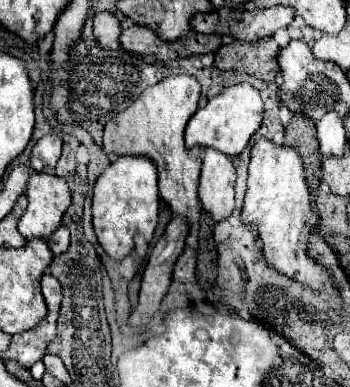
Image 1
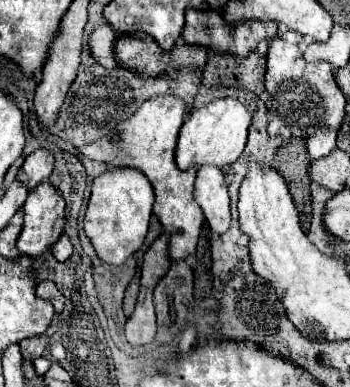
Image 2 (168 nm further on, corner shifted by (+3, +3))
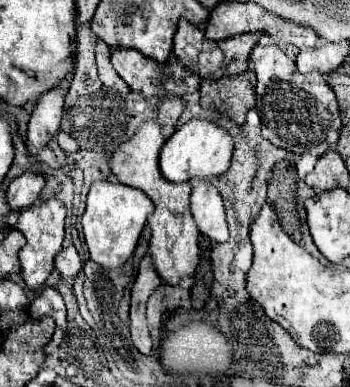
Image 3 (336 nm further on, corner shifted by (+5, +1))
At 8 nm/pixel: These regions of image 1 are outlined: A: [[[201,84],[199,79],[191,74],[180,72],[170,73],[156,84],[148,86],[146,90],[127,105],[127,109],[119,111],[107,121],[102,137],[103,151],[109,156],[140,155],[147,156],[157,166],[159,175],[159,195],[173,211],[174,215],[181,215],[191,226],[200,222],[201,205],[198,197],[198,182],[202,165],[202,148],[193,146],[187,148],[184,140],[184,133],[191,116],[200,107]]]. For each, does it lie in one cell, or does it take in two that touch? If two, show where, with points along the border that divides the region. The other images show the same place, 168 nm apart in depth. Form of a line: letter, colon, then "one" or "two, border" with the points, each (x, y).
A: one

